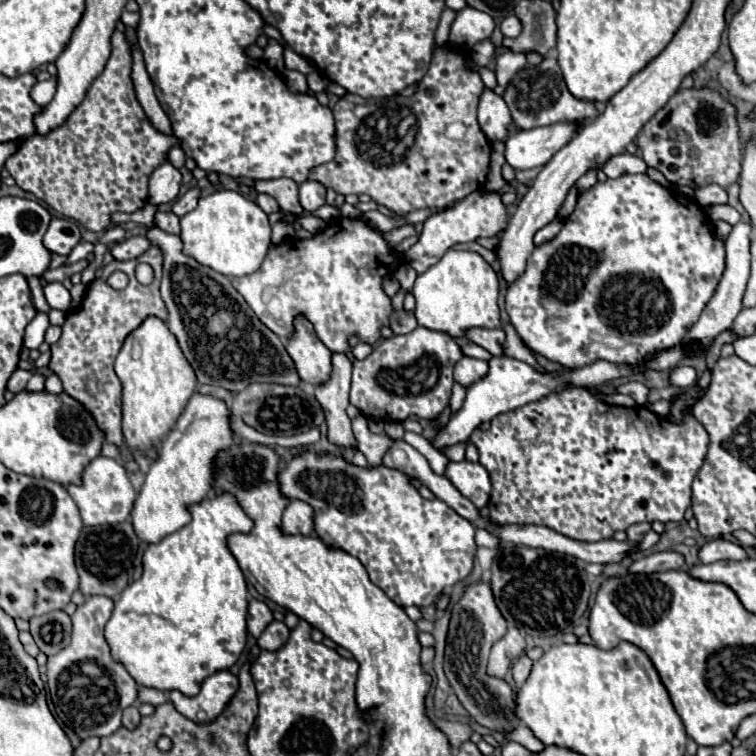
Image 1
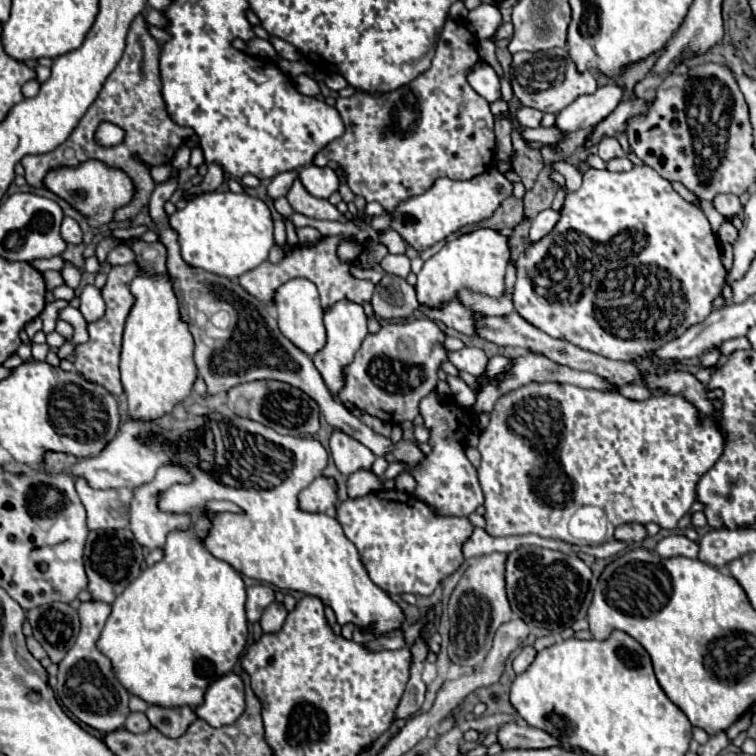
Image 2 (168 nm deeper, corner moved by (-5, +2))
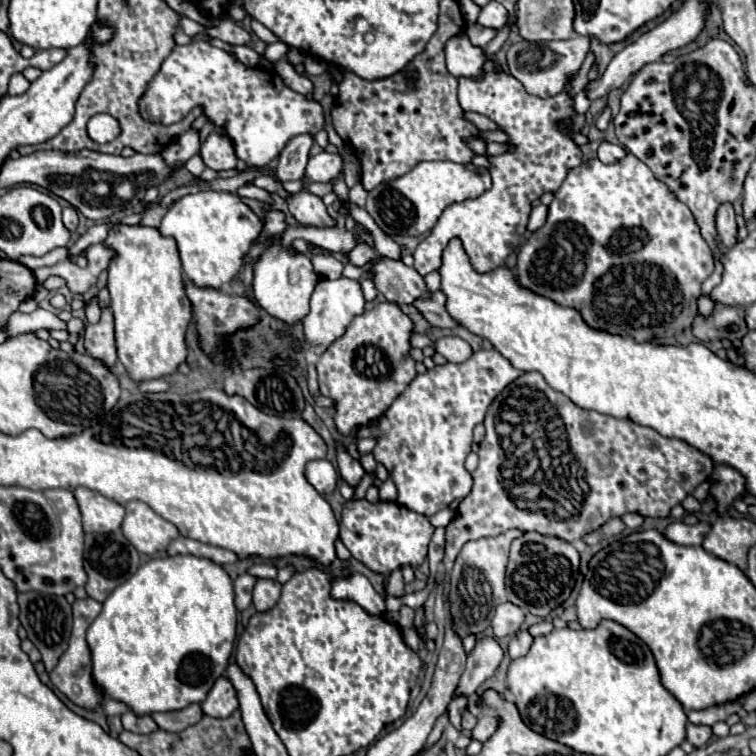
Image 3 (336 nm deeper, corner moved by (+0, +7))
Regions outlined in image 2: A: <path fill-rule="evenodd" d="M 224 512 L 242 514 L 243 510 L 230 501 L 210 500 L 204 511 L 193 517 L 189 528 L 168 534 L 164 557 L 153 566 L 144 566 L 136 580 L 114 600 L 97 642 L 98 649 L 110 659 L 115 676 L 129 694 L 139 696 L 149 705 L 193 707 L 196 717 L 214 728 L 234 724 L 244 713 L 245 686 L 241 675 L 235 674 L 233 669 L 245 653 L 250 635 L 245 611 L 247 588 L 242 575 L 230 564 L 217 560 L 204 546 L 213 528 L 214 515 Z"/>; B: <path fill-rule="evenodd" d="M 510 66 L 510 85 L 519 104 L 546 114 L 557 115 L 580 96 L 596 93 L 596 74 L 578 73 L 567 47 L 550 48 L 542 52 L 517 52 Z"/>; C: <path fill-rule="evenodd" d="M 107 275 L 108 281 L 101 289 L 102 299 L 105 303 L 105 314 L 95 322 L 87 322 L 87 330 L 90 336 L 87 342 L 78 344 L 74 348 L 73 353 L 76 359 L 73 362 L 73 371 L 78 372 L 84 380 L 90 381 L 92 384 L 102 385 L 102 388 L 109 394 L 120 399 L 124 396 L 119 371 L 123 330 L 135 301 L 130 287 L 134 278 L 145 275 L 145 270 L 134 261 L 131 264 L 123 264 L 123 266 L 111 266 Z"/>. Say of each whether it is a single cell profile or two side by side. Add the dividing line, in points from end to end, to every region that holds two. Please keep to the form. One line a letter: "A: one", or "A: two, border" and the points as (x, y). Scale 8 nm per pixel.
A: two, border (232, 671), (230, 670), (214, 680), (205, 690), (203, 700), (193, 707)
B: one
C: one

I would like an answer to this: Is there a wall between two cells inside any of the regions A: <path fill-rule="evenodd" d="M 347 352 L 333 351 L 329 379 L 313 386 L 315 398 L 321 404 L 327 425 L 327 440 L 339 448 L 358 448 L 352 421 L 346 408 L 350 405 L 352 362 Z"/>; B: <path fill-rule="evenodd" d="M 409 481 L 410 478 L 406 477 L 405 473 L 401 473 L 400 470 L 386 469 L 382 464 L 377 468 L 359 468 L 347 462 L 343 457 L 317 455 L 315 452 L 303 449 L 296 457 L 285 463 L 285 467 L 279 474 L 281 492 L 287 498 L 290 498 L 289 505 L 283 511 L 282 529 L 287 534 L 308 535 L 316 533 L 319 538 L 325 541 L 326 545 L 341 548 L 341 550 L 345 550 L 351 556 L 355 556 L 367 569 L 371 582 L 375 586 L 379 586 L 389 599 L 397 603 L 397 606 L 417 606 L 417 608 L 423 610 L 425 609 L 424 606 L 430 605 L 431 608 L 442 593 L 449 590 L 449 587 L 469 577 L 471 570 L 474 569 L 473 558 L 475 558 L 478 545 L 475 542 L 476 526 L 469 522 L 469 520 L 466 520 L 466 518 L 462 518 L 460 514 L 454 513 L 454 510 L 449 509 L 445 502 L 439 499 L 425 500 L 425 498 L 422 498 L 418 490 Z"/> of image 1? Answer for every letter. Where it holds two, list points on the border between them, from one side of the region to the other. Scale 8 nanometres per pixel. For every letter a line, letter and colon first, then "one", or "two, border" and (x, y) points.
A: one
B: two, border (290, 501), (298, 498), (303, 499), (315, 510), (313, 518), (314, 532)

